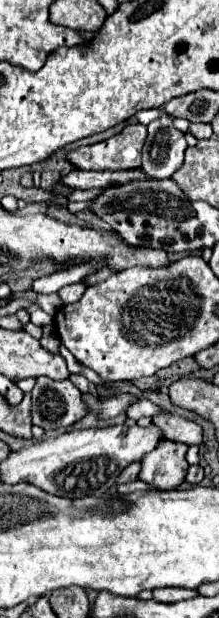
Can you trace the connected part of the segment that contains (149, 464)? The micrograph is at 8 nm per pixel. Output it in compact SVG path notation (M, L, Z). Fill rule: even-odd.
M164 439L154 451L142 459L140 481L152 485L152 489L176 489L184 483L186 477L186 443L176 443Z

